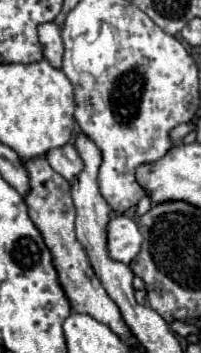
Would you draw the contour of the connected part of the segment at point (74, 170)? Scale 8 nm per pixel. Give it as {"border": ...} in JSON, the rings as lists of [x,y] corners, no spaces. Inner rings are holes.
{"border":[[[64,145],[64,147],[58,147],[58,149],[52,149],[46,157],[46,161],[50,163],[50,167],[60,173],[68,183],[74,181],[74,177],[80,175],[84,163],[78,155],[78,151],[74,149],[74,145]]]}

